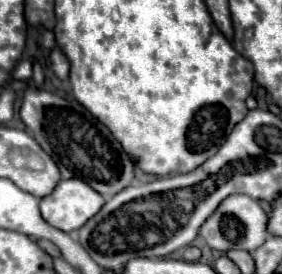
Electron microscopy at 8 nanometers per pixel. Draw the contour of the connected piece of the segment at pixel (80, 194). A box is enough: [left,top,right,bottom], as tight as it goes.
[40,179,104,233]

